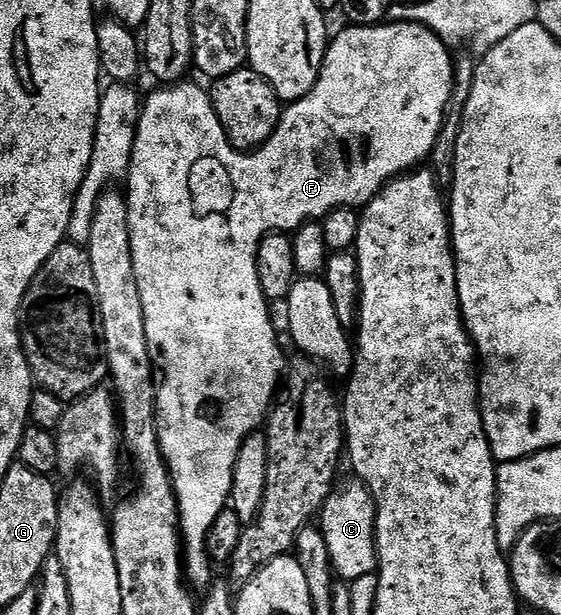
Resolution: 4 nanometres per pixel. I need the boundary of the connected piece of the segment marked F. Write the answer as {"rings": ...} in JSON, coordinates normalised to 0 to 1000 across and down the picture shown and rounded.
{"rings":[[[693,34],[690,39],[672,39],[668,42],[638,42],[633,39],[619,44],[622,49],[613,49],[606,57],[594,60],[585,72],[585,81],[578,86],[578,107],[570,114],[567,130],[560,137],[560,143],[549,151],[544,159],[533,159],[531,164],[519,167],[501,184],[499,200],[492,203],[492,211],[487,218],[469,231],[465,237],[456,239],[447,247],[437,247],[421,242],[414,229],[403,221],[403,215],[396,208],[396,202],[389,195],[385,179],[378,172],[378,161],[369,145],[362,146],[357,140],[348,140],[346,135],[335,133],[337,130],[323,130],[312,137],[294,138],[291,143],[278,143],[266,159],[255,167],[250,180],[250,200],[242,210],[242,226],[239,228],[239,247],[235,249],[235,265],[228,275],[228,286],[225,291],[225,320],[228,325],[228,350],[232,351],[232,403],[239,416],[239,449],[246,455],[246,481],[253,481],[253,507],[260,520],[260,546],[264,554],[271,558],[273,564],[282,571],[282,582],[292,587],[292,616],[287,613],[282,621],[282,633],[278,636],[278,694],[282,696],[282,715],[285,727],[292,737],[292,746],[299,751],[299,764],[307,771],[307,785],[310,787],[310,800],[317,813],[317,826],[321,828],[321,865],[324,870],[324,888],[332,896],[332,940],[344,954],[358,953],[369,954],[380,945],[378,920],[371,915],[371,894],[364,886],[371,881],[371,867],[378,862],[378,854],[392,842],[392,834],[403,829],[414,808],[414,776],[417,774],[417,754],[424,748],[424,735],[431,728],[431,722],[447,706],[458,704],[472,691],[474,681],[488,659],[488,649],[496,641],[496,629],[503,621],[503,610],[508,607],[510,593],[506,595],[506,576],[499,571],[499,556],[492,551],[492,530],[485,525],[485,511],[478,506],[481,498],[480,486],[471,483],[467,468],[460,462],[460,436],[456,434],[456,411],[463,402],[463,393],[478,380],[490,380],[494,377],[526,377],[551,358],[576,358],[588,343],[604,341],[608,338],[647,338],[661,328],[668,315],[677,314],[701,289],[729,281],[750,267],[761,265],[770,255],[770,242],[781,228],[781,215],[791,200],[791,179],[799,172],[799,164],[806,154],[806,117],[809,112],[809,94],[804,88],[800,76],[791,73],[790,65],[770,49],[761,49],[756,42],[749,42],[743,36],[702,36]]]}

